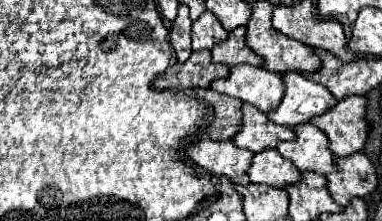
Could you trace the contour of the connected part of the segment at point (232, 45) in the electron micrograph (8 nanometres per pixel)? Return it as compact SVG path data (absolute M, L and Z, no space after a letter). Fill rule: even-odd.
M246 26L242 28L234 28L234 32L228 34L226 40L222 40L222 44L216 44L212 48L212 62L220 62L220 64L250 64L250 66L262 66L262 58L258 54L254 54L246 42Z

